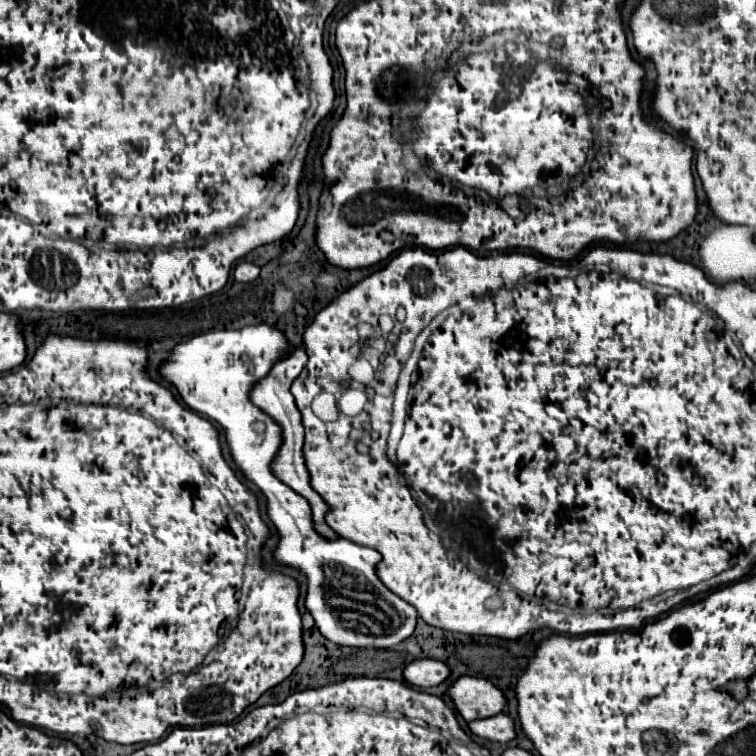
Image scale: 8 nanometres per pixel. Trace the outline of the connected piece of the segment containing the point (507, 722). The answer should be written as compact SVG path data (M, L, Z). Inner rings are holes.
M497 714L493 718L469 722L469 728L473 734L487 738L487 740L495 740L495 742L511 742L517 736L515 724L511 716L507 714Z

